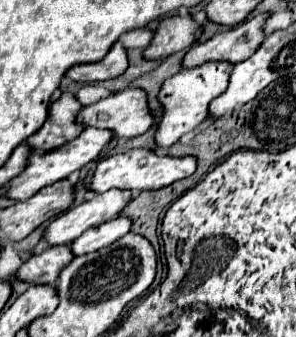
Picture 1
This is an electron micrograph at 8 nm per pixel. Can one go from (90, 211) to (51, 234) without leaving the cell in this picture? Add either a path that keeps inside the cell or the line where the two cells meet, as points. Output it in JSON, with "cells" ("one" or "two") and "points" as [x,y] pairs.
{"cells":"one","points":[[65,234]]}

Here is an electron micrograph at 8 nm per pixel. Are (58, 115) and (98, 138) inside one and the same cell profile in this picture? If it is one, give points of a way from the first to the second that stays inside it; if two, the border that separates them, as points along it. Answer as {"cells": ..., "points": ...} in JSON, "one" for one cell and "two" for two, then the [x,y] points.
{"cells":"two","points":[[33,150],[53,151],[79,137],[85,127]]}

